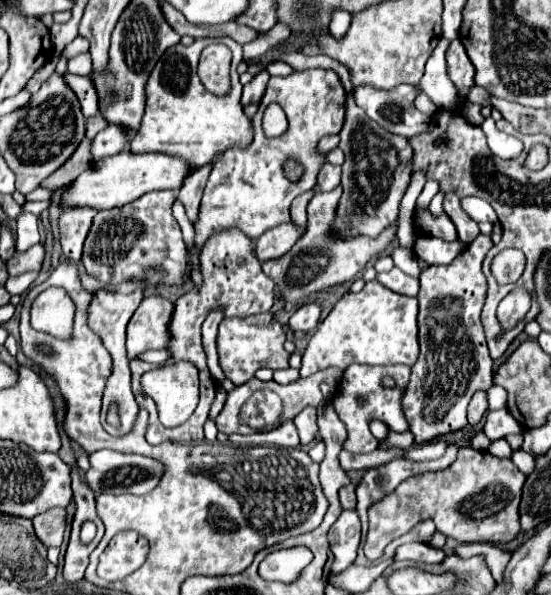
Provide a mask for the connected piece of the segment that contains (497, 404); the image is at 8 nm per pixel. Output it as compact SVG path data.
M493 385L487 391L487 399L489 399L489 409L505 409L507 407L508 394L505 389L499 385Z

